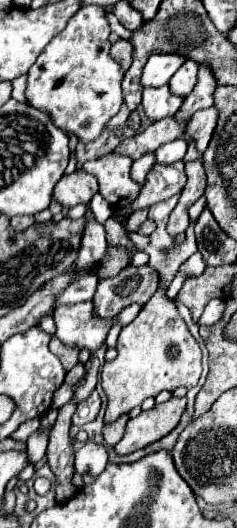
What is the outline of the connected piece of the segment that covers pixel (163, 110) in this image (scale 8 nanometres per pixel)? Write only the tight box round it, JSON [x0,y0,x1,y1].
[142,86,184,120]

